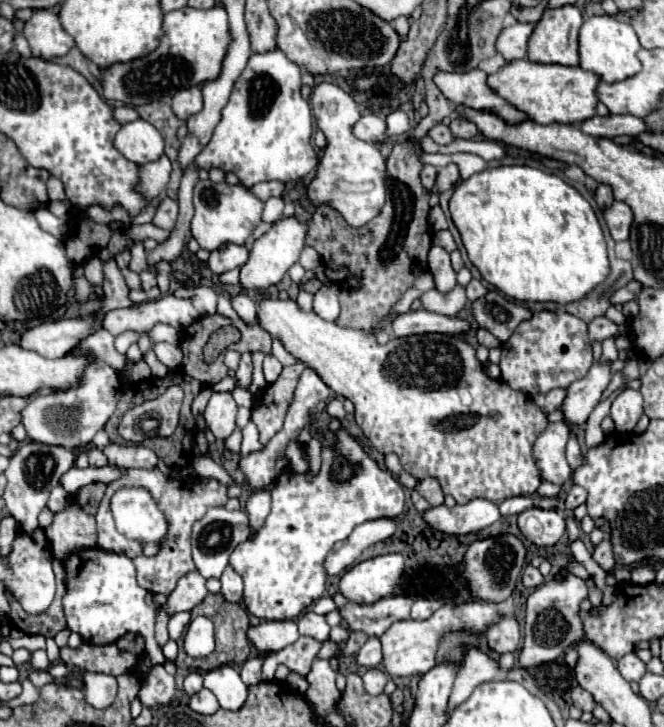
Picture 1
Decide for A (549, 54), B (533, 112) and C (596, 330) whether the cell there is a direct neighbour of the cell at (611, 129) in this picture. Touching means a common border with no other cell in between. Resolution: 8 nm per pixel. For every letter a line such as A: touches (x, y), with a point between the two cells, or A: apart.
A: apart
B: touches (585, 118)
C: apart

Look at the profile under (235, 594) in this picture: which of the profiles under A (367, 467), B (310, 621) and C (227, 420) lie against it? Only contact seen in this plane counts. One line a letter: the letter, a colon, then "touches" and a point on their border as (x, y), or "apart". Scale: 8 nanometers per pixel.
A: touches (241, 577)
B: apart
C: apart

